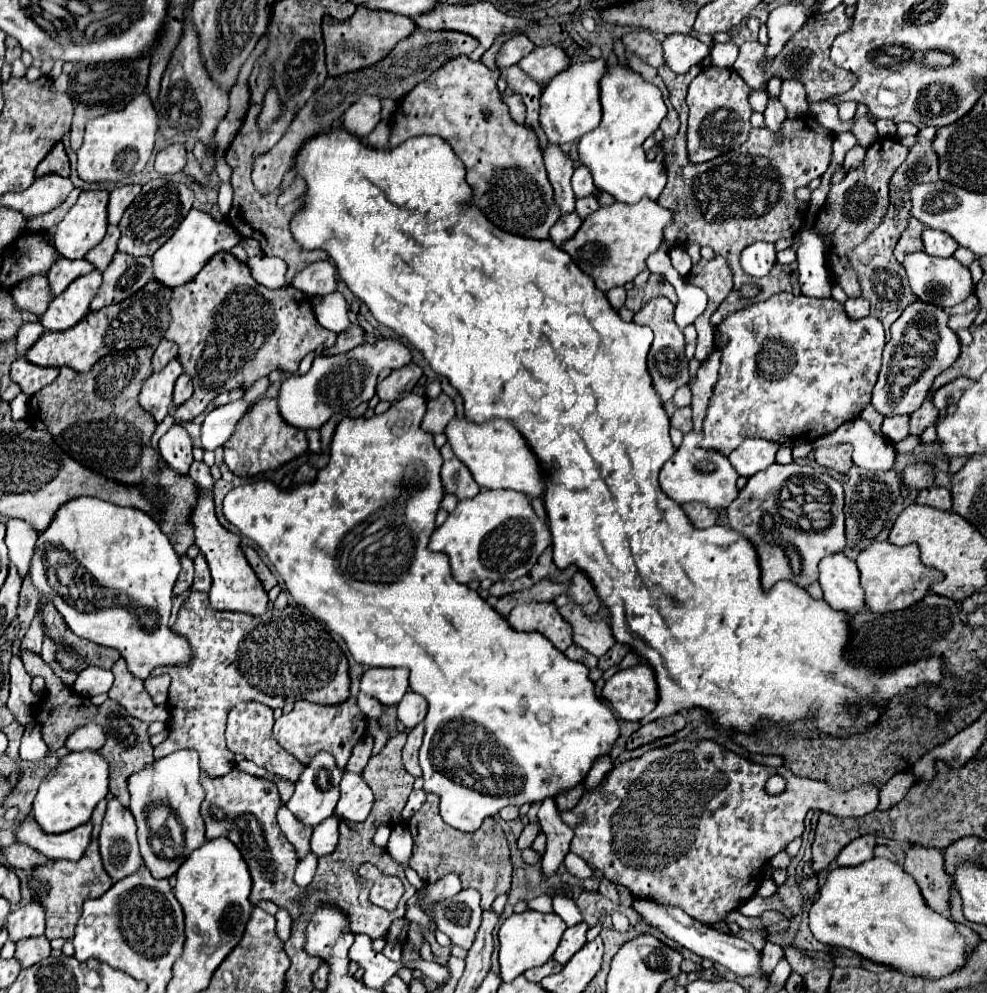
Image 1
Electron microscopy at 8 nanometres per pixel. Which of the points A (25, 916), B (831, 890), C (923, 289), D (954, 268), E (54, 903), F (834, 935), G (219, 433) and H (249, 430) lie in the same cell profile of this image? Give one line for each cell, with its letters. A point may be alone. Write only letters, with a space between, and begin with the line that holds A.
A
B F
C D
E
G
H

